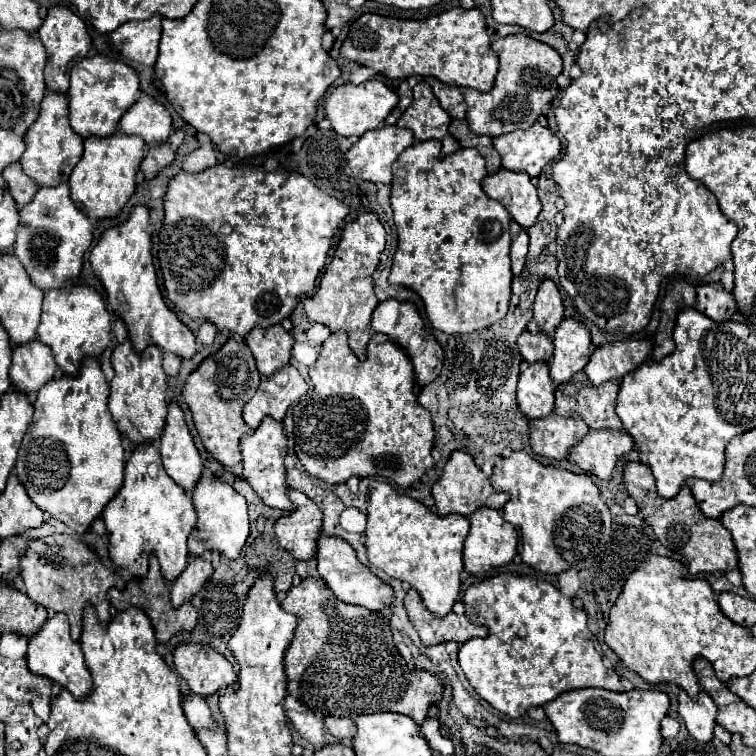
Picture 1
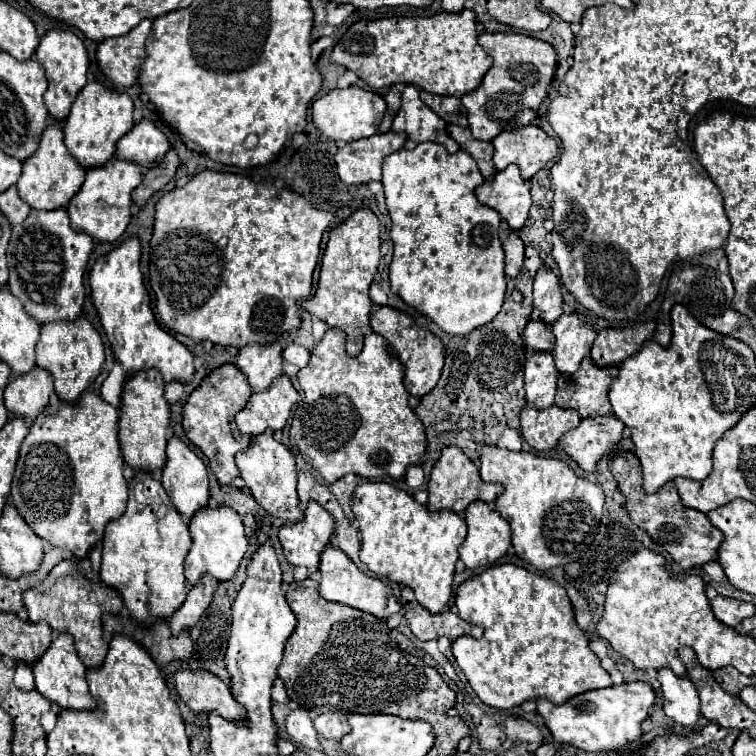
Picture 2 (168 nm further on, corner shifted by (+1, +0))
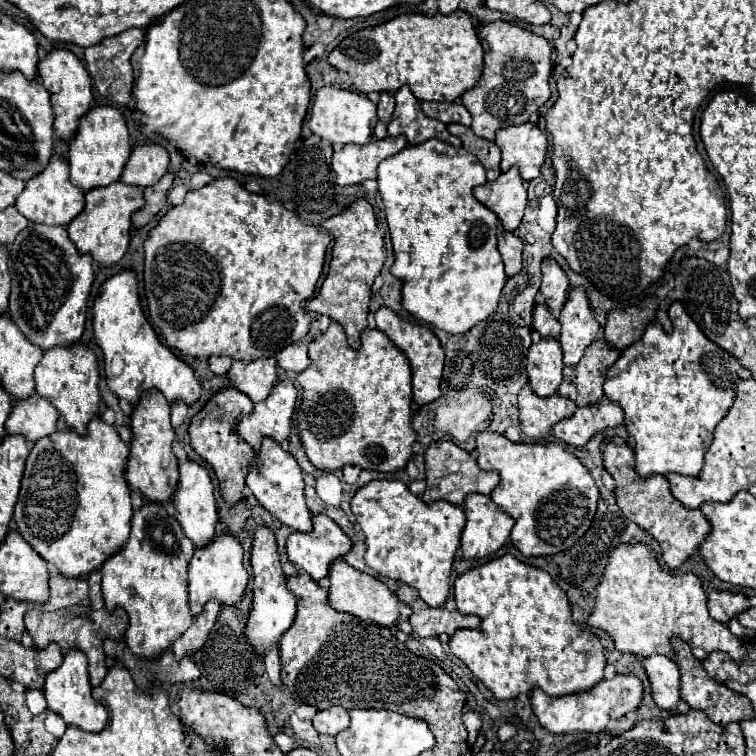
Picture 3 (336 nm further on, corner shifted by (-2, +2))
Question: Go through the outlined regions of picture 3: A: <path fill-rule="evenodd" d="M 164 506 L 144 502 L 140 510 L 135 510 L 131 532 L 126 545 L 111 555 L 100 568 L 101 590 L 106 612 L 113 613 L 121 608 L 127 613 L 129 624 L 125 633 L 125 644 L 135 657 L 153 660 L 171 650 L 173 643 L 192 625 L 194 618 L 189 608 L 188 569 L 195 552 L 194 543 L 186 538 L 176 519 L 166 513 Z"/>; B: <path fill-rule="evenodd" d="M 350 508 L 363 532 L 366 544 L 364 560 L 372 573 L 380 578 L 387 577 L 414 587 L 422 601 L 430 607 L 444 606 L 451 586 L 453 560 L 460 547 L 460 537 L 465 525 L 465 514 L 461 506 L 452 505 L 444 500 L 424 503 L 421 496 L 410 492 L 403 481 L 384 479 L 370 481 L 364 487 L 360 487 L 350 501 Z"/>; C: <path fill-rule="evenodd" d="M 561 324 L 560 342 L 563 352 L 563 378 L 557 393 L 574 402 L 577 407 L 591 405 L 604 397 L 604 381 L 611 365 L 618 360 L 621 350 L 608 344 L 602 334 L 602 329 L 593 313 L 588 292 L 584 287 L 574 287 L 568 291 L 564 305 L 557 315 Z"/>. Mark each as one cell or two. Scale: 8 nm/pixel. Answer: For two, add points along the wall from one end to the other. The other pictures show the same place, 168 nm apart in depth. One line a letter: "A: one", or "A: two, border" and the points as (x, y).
A: one
B: one
C: two, border (601, 332), (583, 351), (575, 364), (565, 365)

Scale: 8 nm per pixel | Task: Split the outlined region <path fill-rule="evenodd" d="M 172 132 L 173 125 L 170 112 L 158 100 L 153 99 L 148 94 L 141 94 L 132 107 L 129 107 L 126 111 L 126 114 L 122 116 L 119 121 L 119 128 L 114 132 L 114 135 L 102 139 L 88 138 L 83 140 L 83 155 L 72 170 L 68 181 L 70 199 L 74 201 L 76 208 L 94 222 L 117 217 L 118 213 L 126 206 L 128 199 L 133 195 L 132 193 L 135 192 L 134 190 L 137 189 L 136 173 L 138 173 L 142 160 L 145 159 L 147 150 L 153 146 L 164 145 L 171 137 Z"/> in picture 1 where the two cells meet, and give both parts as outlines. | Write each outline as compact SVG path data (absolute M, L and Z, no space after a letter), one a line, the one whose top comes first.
M141 94L119 121L119 132L138 136L147 148L164 145L173 132L170 112L148 94Z
M114 132L109 137L83 140L83 155L69 177L70 199L79 211L94 222L112 219L126 206L128 199L137 189L136 173L148 148L138 136Z

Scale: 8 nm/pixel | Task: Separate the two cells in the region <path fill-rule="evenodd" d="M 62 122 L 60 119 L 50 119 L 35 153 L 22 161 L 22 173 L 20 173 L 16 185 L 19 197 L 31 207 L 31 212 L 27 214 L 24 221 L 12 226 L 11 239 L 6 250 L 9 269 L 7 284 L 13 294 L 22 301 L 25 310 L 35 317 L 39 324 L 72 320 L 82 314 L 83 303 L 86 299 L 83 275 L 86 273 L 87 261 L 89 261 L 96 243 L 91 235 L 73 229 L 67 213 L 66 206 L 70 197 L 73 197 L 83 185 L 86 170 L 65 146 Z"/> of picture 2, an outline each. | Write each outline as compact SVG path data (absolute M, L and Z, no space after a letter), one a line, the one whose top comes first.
M50 119L35 153L22 161L22 173L16 185L19 197L31 208L50 210L66 207L70 197L73 197L85 181L86 170L65 146L62 122L60 119Z
M66 207L50 210L31 208L24 221L12 226L6 250L7 284L39 324L72 320L82 314L86 299L83 275L95 243L91 235L73 229Z

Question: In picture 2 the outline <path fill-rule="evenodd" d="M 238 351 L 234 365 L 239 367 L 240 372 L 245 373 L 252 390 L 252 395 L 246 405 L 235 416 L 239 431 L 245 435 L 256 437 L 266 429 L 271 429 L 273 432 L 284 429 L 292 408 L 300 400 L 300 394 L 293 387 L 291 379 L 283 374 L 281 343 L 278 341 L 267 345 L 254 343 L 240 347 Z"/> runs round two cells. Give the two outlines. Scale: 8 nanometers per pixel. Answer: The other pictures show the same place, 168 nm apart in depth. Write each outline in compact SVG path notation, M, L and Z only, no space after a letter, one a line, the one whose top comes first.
M278 341L267 345L254 343L238 349L234 365L245 373L252 392L271 386L283 374L283 347Z
M285 374L279 375L267 389L252 392L242 411L235 416L239 431L256 437L266 429L273 432L284 429L292 408L300 400L299 395L291 379Z

